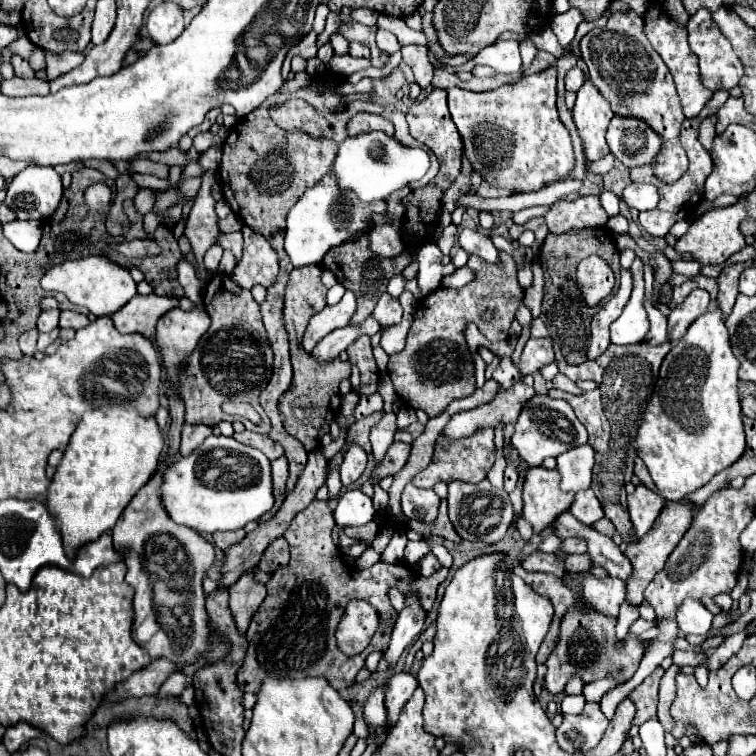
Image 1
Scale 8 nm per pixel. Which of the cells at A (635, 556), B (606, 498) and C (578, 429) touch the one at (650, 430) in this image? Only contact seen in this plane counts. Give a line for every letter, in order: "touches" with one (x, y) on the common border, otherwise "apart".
A: touches (676, 500)
B: touches (648, 400)
C: apart

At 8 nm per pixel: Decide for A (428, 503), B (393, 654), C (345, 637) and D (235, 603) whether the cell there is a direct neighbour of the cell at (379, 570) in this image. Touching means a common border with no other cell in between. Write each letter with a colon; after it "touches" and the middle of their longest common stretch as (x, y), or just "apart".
A: apart
B: touches (390, 633)
C: touches (340, 620)
D: touches (259, 607)

